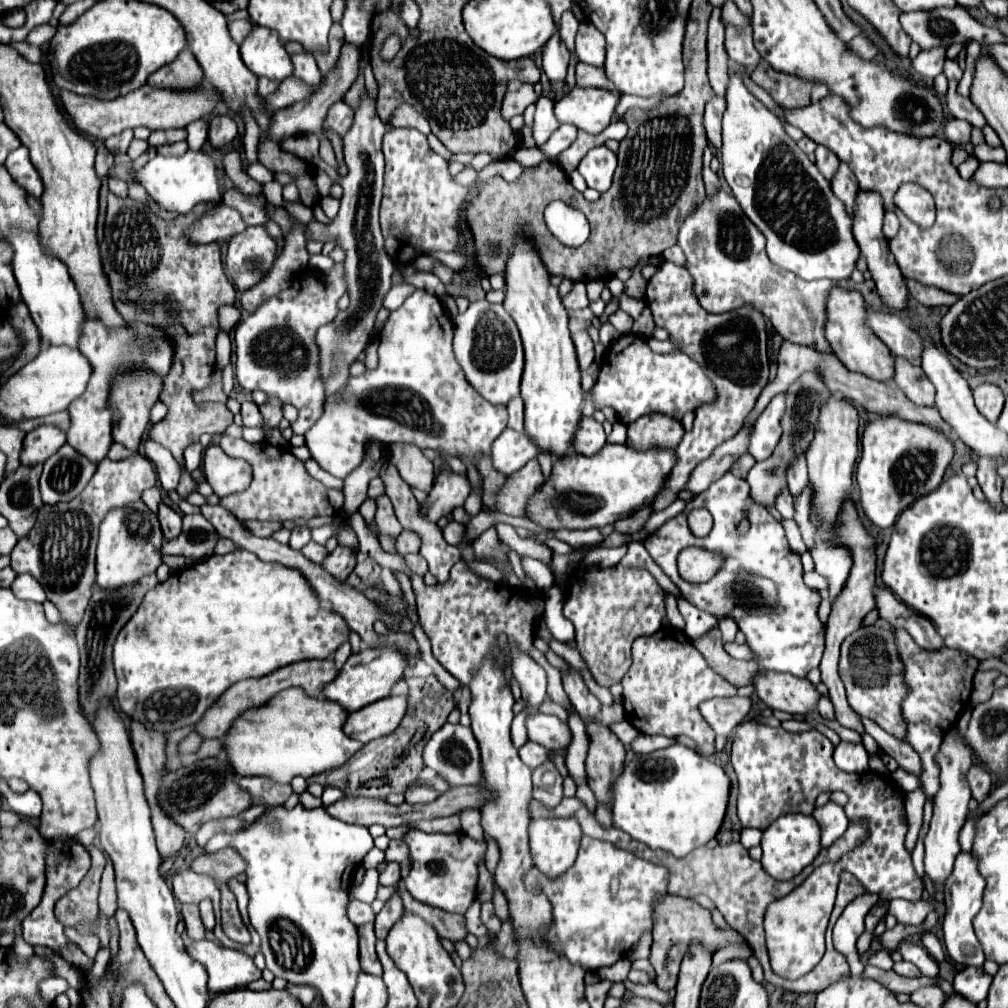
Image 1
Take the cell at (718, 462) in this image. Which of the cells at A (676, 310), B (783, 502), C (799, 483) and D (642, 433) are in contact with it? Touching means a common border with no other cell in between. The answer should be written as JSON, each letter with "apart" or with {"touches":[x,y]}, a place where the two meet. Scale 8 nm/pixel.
{"A":{"touches":[710,454]},"B":"apart","C":"apart","D":"apart"}

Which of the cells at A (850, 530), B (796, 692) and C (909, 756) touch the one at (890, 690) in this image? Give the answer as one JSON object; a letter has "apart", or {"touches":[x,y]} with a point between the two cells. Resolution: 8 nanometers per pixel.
{"A":{"touches":[841,678]},"B":"apart","C":{"touches":[882,728]}}

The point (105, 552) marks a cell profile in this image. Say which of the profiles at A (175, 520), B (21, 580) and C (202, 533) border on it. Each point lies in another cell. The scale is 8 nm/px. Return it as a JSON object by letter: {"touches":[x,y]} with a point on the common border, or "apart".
{"A":{"touches":[160,527]},"B":"apart","C":{"touches":[160,548]}}

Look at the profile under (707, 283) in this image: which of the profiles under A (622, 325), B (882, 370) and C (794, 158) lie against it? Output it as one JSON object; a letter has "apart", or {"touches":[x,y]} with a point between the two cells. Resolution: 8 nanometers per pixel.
{"A":"apart","B":{"touches":[826,319]},"C":{"touches":[765,243]}}

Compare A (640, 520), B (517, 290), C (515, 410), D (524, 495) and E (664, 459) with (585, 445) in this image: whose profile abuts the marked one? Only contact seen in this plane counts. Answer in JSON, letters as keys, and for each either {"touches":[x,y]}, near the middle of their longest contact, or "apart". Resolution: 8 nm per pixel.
{"A":"apart","B":{"touches":[576,433]},"C":"apart","D":"apart","E":{"touches":[590,455]}}

